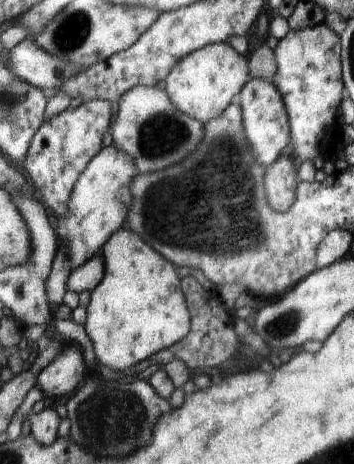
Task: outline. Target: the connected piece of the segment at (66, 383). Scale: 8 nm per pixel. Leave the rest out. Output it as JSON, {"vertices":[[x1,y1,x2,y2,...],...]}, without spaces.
{"vertices":[[69,344,54,362,37,376,37,385,46,396,66,396,76,390,84,378,84,358,82,350,76,344]]}

